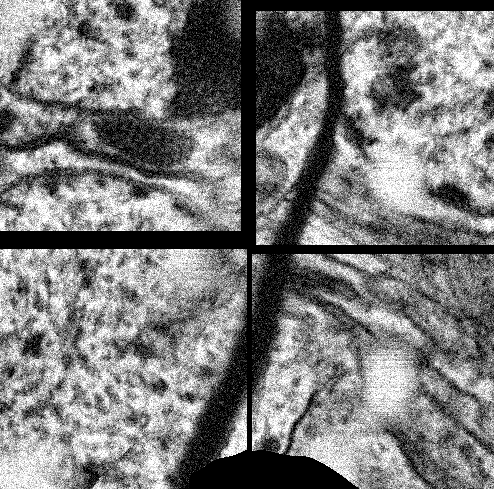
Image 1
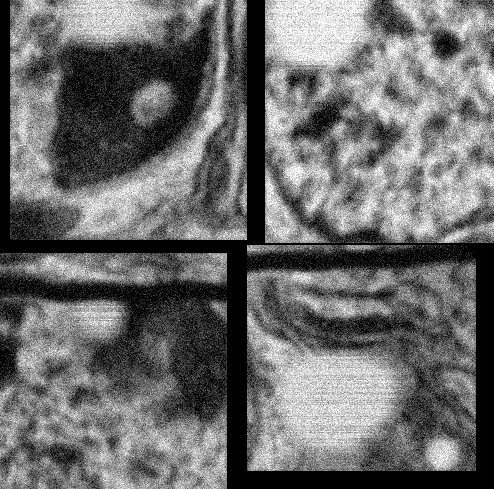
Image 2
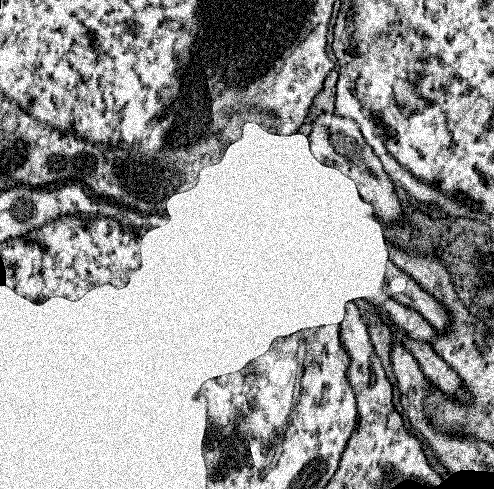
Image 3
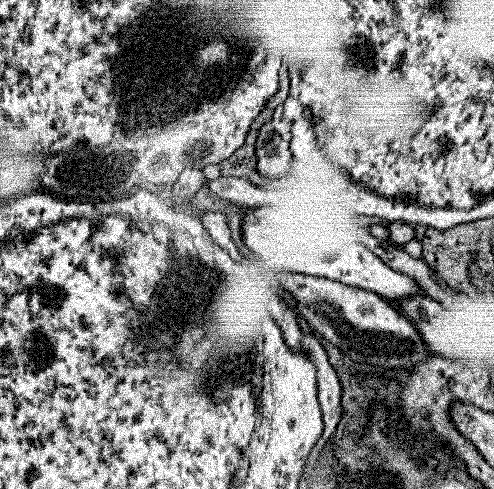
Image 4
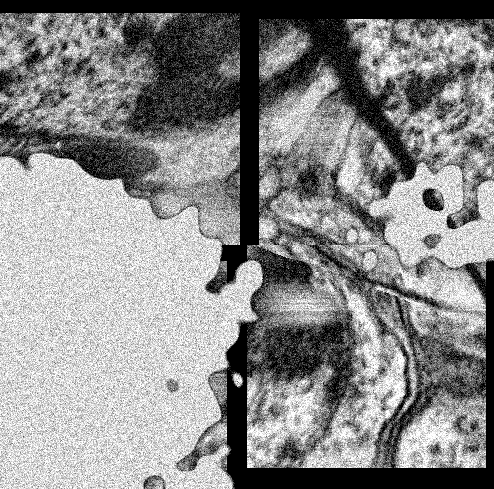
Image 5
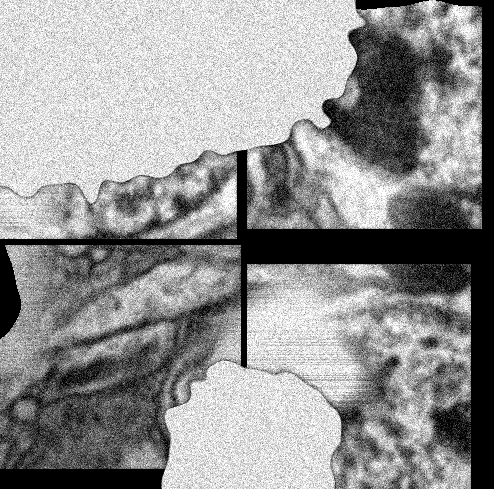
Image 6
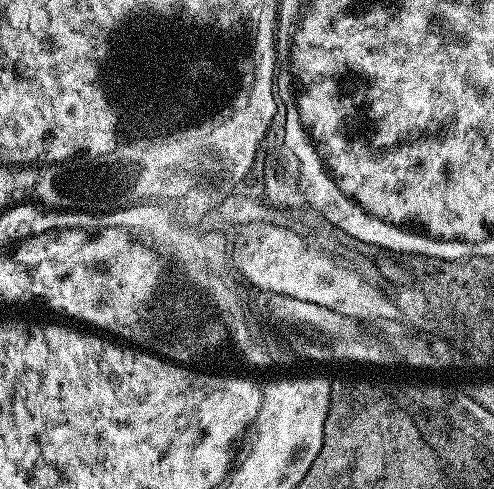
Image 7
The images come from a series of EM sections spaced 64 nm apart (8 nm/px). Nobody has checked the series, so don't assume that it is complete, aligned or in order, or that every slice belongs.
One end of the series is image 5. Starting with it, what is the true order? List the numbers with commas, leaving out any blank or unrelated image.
5, 6, 2, 4, 7, 1, 3

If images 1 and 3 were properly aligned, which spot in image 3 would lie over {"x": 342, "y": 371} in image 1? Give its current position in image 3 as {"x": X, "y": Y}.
{"x": 375, "y": 377}

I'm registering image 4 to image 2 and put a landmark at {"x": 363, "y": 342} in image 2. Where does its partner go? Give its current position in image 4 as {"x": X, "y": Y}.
{"x": 397, "y": 367}

